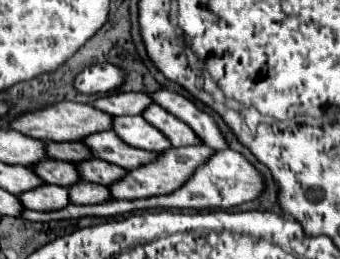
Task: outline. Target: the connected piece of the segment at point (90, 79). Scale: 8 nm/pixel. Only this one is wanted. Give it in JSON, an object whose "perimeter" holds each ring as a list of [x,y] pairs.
{"perimeter":[[[97,63],[85,67],[75,79],[75,87],[81,93],[111,93],[125,83],[127,73],[113,63]]]}

